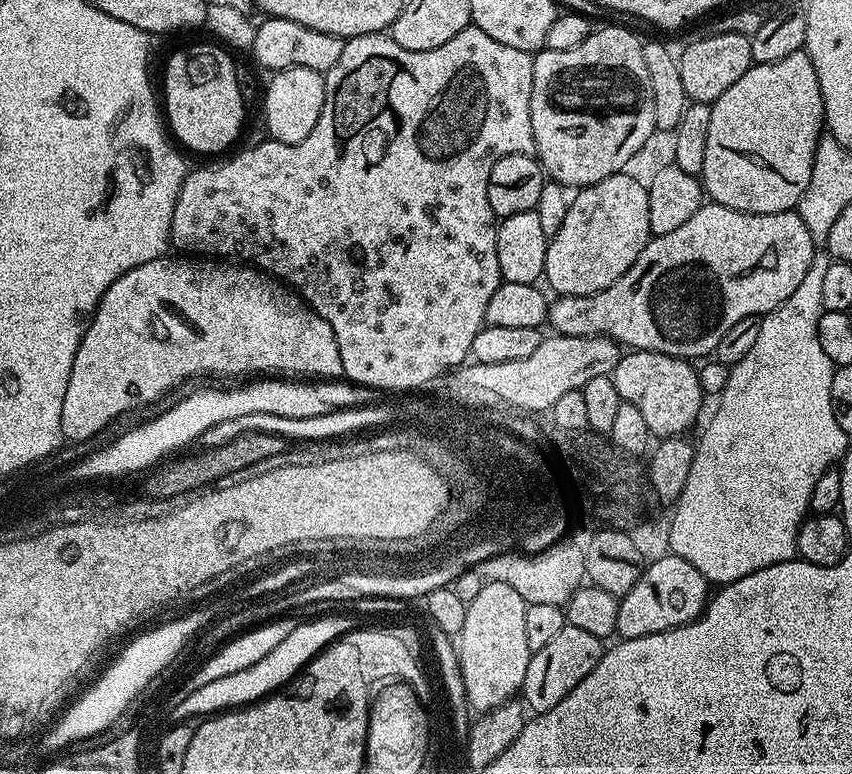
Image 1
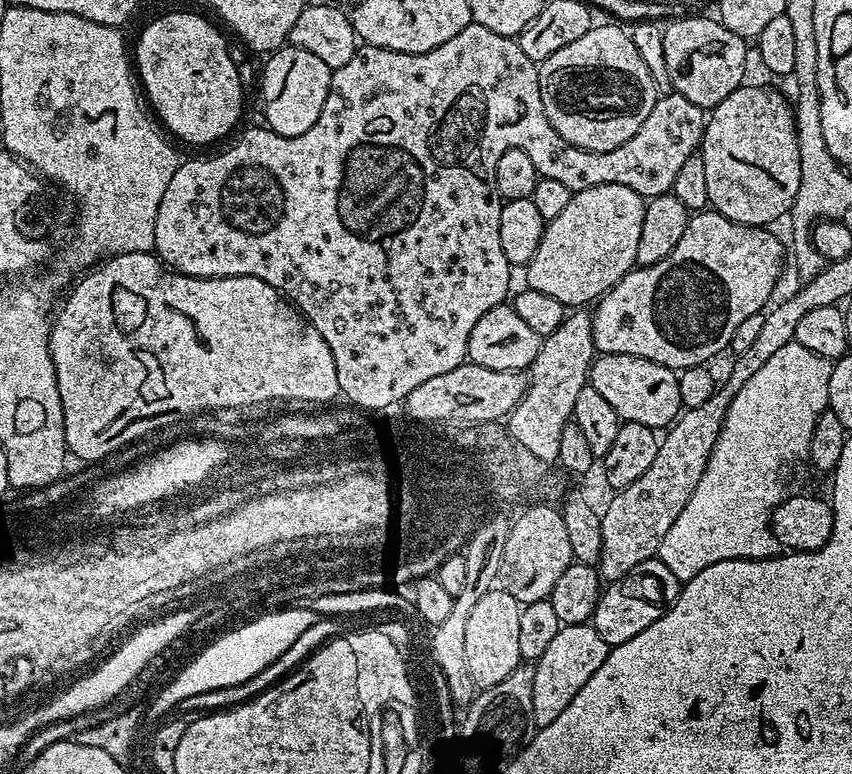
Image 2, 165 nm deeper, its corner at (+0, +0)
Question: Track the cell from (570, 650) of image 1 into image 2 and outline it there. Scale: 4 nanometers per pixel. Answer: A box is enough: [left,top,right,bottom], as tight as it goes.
[534,623,610,729]

